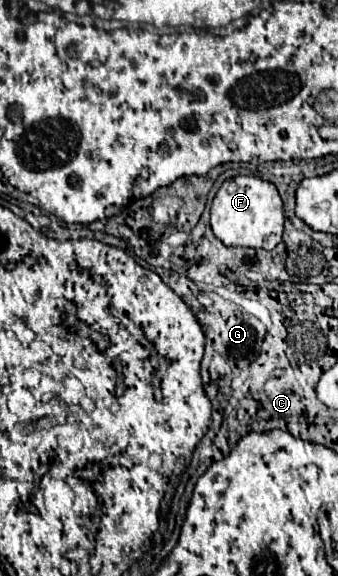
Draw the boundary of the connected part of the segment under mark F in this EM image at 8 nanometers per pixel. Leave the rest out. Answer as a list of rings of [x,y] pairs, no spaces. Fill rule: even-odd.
[[[255,175],[227,179],[211,203],[211,229],[227,247],[273,249],[283,235],[283,203],[275,185]]]

